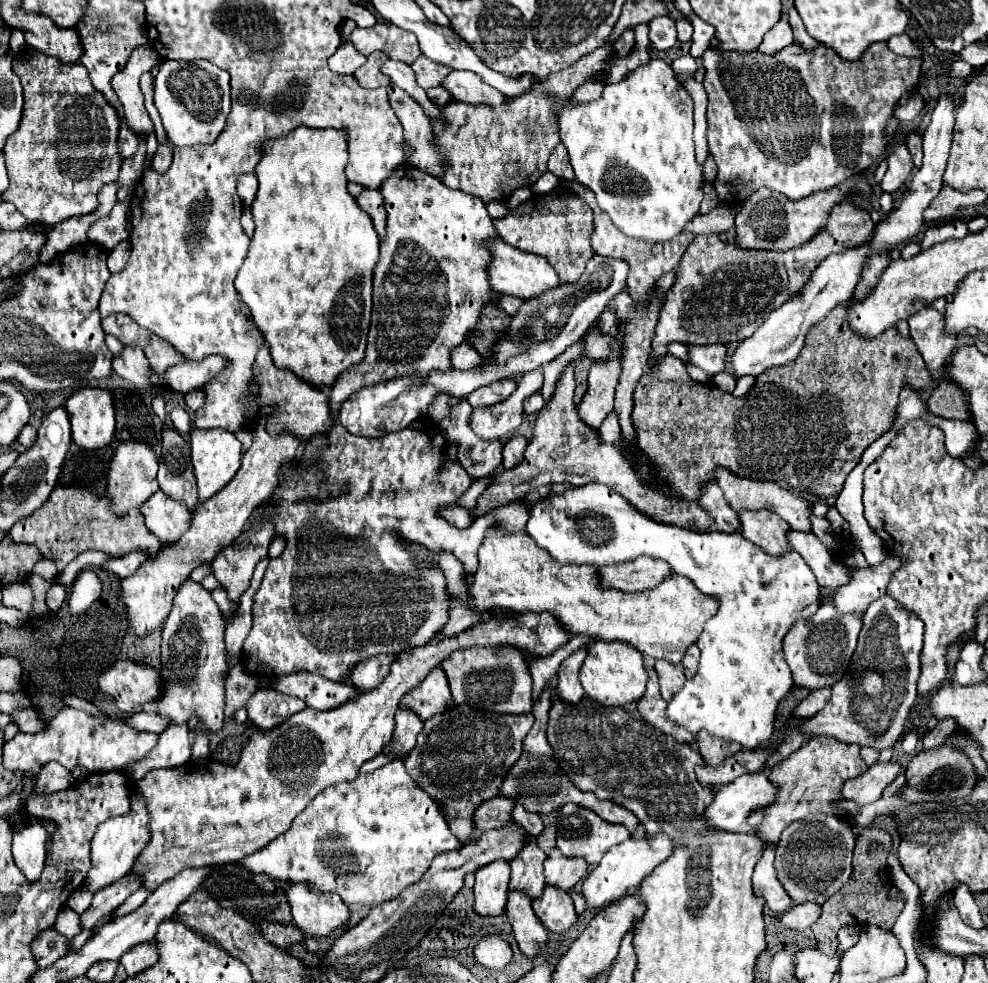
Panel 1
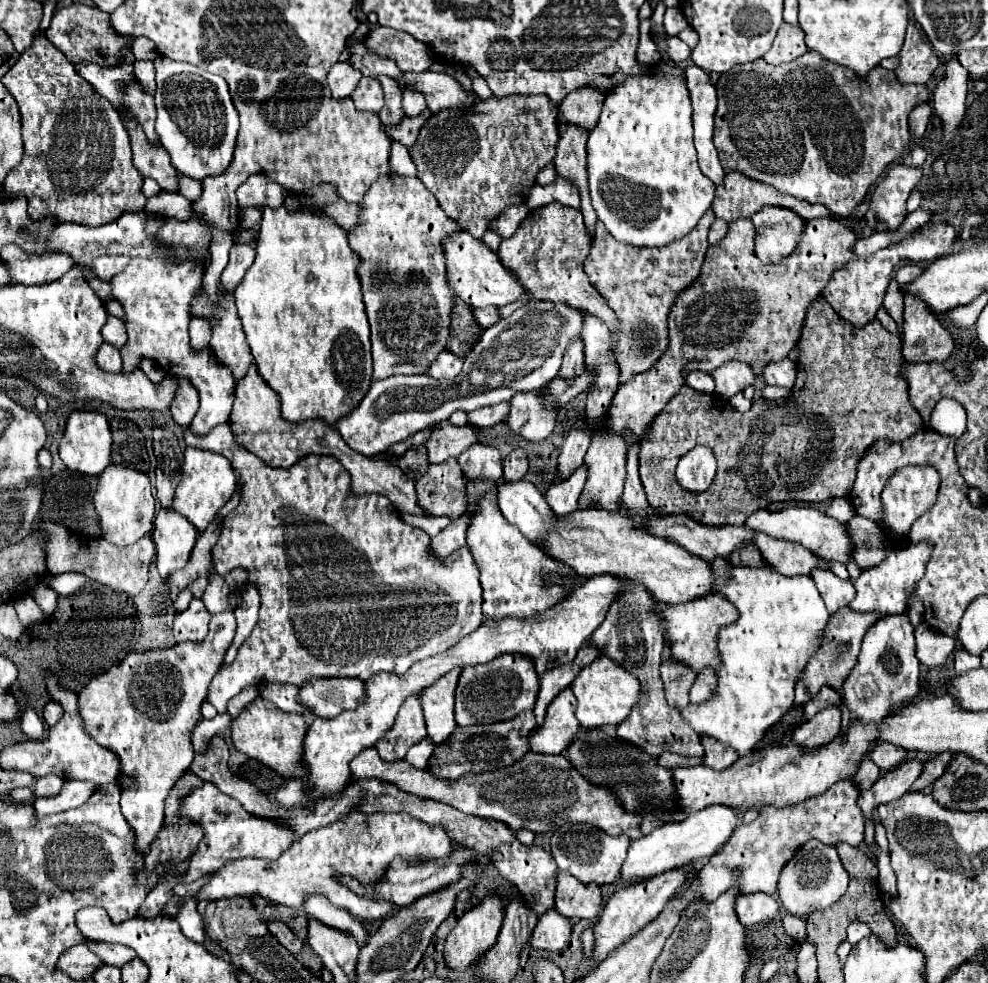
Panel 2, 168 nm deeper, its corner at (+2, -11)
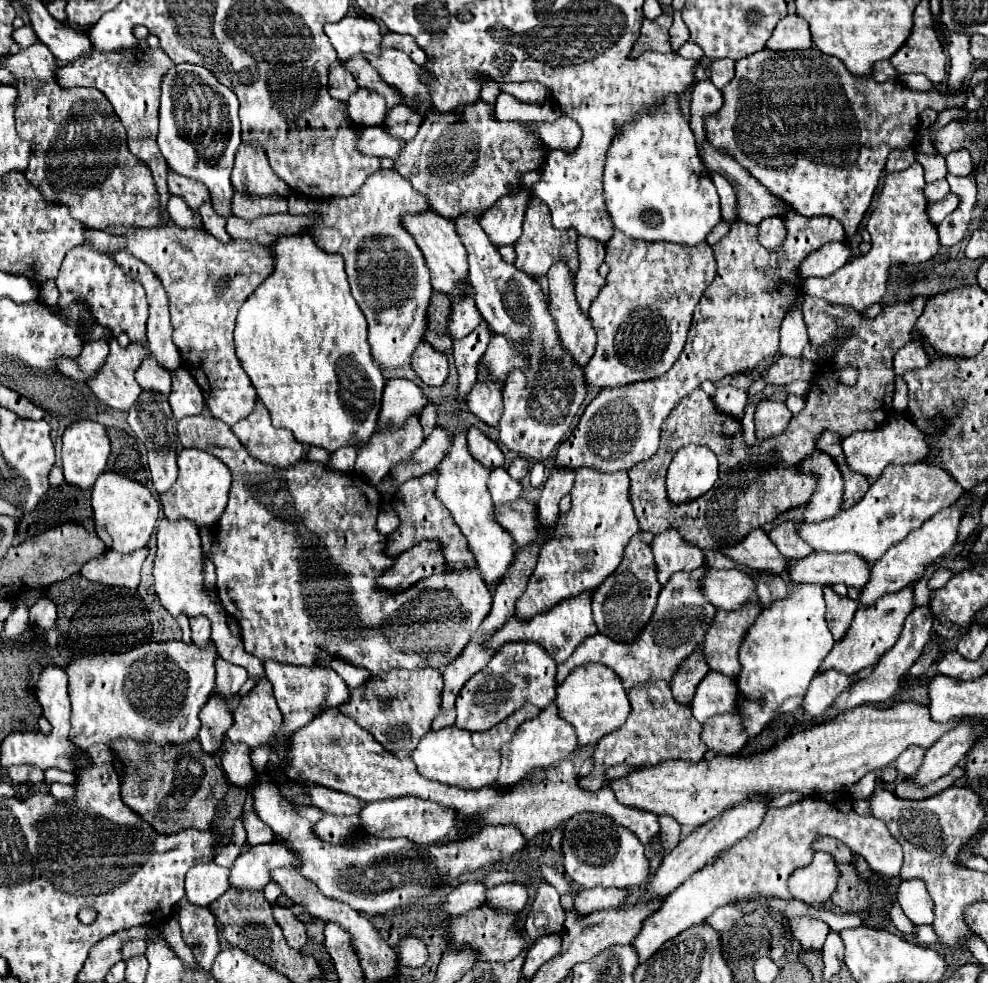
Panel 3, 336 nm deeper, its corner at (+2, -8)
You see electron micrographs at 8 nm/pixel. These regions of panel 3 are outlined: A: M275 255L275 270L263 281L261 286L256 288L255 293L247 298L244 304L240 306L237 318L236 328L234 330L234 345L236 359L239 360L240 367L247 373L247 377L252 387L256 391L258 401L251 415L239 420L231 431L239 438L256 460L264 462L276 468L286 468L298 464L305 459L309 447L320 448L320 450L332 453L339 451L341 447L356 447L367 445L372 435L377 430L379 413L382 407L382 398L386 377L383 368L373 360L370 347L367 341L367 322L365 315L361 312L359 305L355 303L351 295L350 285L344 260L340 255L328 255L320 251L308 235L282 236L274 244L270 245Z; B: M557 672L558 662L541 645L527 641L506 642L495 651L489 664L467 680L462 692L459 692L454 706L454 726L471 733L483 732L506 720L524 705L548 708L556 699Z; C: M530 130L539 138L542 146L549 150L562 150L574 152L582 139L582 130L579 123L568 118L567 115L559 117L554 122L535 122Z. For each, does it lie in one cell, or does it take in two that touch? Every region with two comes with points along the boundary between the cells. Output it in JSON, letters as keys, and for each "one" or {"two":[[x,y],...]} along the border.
{"A":{"two":[[258,401],[268,412],[271,423],[275,427],[287,429],[298,442],[308,447]]},"B":"one","C":"one"}

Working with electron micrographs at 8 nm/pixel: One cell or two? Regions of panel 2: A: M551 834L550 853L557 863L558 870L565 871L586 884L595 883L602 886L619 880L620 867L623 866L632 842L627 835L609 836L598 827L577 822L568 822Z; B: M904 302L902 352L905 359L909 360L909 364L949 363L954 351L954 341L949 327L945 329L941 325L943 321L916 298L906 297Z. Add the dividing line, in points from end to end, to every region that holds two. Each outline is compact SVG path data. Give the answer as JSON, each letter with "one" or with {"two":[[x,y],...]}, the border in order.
{"A":"one","B":"one"}

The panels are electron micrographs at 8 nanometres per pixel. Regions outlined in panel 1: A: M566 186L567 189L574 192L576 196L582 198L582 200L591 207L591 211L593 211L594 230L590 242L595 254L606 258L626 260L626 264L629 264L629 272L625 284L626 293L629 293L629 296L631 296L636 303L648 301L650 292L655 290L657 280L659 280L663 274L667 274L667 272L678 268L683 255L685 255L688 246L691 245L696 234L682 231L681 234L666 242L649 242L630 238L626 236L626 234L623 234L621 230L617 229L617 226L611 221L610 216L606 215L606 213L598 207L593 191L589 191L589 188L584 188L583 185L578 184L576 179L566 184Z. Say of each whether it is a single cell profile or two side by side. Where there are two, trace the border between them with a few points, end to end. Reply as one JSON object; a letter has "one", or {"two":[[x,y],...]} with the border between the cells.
{"A":"one"}

